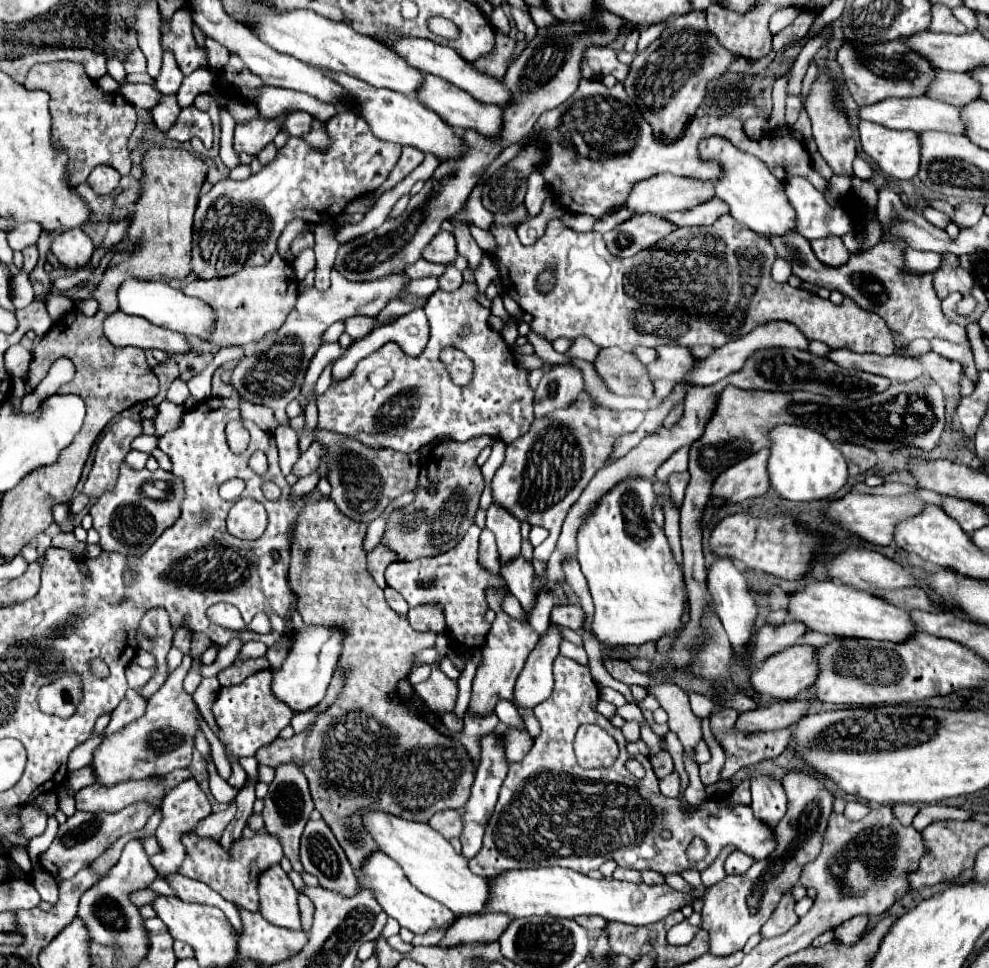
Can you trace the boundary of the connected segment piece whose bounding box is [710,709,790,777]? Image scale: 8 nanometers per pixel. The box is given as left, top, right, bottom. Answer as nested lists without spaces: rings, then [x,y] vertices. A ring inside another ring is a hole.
[[[722,709],[722,711],[716,711],[716,713],[710,715],[712,733],[726,753],[726,763],[724,763],[720,777],[732,777],[738,769],[742,769],[746,765],[754,765],[754,763],[760,763],[760,761],[766,761],[766,759],[776,759],[786,749],[786,745],[790,741],[790,729],[746,735],[746,733],[736,733],[734,723],[736,723],[736,711],[732,711],[732,709]]]

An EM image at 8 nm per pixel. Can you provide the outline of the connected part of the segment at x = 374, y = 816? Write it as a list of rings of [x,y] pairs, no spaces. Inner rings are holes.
[[[368,809],[362,813],[362,825],[380,845],[380,851],[402,867],[408,881],[416,889],[444,903],[456,917],[476,915],[482,911],[482,905],[488,899],[488,881],[480,875],[474,875],[468,869],[468,859],[458,855],[454,847],[444,837],[440,837],[440,833],[430,829],[426,823],[408,821],[384,811]]]

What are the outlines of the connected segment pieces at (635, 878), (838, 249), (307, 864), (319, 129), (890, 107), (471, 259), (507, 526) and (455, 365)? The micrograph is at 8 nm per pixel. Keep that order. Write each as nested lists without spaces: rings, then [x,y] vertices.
[[[618,867],[614,871],[614,879],[620,879],[620,881],[630,881],[630,883],[642,883],[642,875],[640,871],[634,871],[634,869],[624,869],[624,867]]]
[[[830,235],[830,237],[824,237],[824,239],[814,239],[814,241],[810,241],[810,245],[812,245],[812,251],[816,253],[816,257],[822,263],[832,265],[832,267],[842,265],[850,257],[842,239],[836,237],[836,235]]]
[[[320,819],[320,821],[308,821],[306,823],[306,829],[304,829],[302,841],[300,841],[300,859],[302,859],[304,871],[308,871],[310,875],[318,877],[320,887],[336,891],[336,893],[340,893],[344,897],[352,897],[352,895],[356,895],[360,891],[358,879],[354,875],[354,869],[352,869],[352,865],[350,865],[344,849],[336,841],[334,833],[330,831],[330,827],[326,825],[324,819]]]
[[[314,121],[312,125],[312,131],[304,137],[312,147],[318,147],[318,149],[324,149],[324,145],[328,145],[328,135],[326,135],[326,129],[324,129],[324,123],[320,121]]]
[[[890,97],[884,101],[878,101],[874,105],[866,105],[858,109],[858,117],[864,121],[872,121],[872,123],[880,123],[888,129],[910,129],[910,131],[924,131],[924,129],[932,129],[932,131],[950,131],[950,133],[962,133],[962,121],[960,121],[960,113],[958,107],[930,99],[930,97],[906,97],[906,99],[898,99],[898,97]]]
[[[450,219],[454,225],[456,225],[456,231],[454,231],[454,237],[456,237],[456,243],[458,243],[458,253],[462,257],[468,259],[468,267],[472,271],[476,271],[482,263],[482,257],[484,257],[484,251],[476,245],[476,241],[472,239],[472,235],[468,233],[468,225],[466,223],[460,223],[460,221],[454,221]]]
[[[490,505],[486,515],[486,529],[492,531],[496,537],[500,565],[506,565],[520,555],[522,537],[520,537],[520,521],[516,521],[516,517],[504,513],[504,509],[500,509],[498,505]]]
[[[446,349],[440,359],[448,365],[452,381],[456,381],[456,385],[466,385],[472,379],[472,361],[462,351]]]

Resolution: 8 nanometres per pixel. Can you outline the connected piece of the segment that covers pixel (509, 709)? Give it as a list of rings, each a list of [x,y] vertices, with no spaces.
[[[498,701],[494,713],[498,715],[498,719],[500,719],[502,725],[516,725],[518,713],[516,713],[516,707],[510,701]]]

